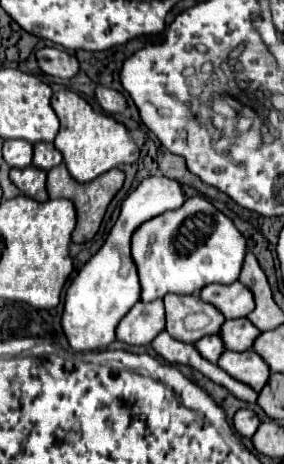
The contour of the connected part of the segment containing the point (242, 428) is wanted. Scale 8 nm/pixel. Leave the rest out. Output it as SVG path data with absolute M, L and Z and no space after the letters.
M244 408L244 410L238 410L236 412L236 416L234 416L234 428L236 428L236 432L240 436L252 438L256 434L258 426L260 426L260 420L258 420L258 416L256 416L254 410Z

